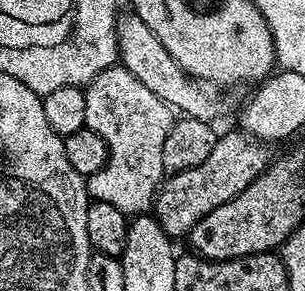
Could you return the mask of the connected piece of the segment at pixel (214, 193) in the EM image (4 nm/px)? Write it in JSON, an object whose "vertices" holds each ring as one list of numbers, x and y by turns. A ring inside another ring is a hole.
{"vertices":[[234,130,218,137,213,146,209,158,201,162,201,166,193,166,193,170,181,170,172,172,163,180,158,187,153,203,153,215,155,221,163,227,165,234,172,238,178,236,186,237,212,210,217,206,225,206,245,186,249,186,264,170,266,170,273,159,272,145,265,140,258,140,245,131]]}

